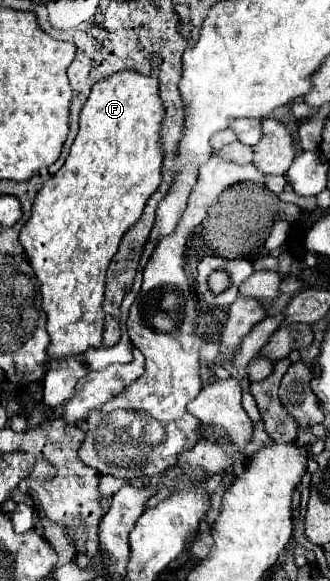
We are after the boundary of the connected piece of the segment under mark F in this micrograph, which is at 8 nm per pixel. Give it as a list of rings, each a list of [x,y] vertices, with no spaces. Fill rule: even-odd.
[[[122,70],[98,82],[92,88],[88,102],[80,114],[80,130],[70,148],[64,166],[44,182],[36,192],[32,216],[20,230],[20,244],[24,246],[28,262],[36,272],[42,288],[42,308],[48,316],[46,328],[50,334],[50,358],[70,358],[84,354],[90,346],[100,348],[104,330],[104,278],[112,256],[128,228],[132,228],[148,198],[162,182],[164,150],[160,146],[160,130],[164,120],[164,106],[160,100],[158,78]]]

